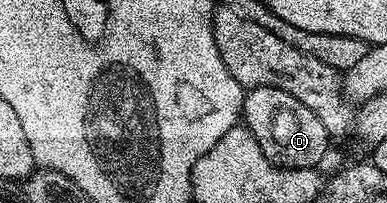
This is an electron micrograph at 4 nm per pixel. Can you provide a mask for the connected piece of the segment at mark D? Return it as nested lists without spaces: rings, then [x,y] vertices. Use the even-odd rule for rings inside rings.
[[[270,86],[253,88],[245,95],[243,123],[252,131],[252,137],[262,146],[266,158],[281,168],[317,167],[316,163],[328,152],[330,137],[326,126],[294,94],[286,94],[286,90],[278,90]]]

